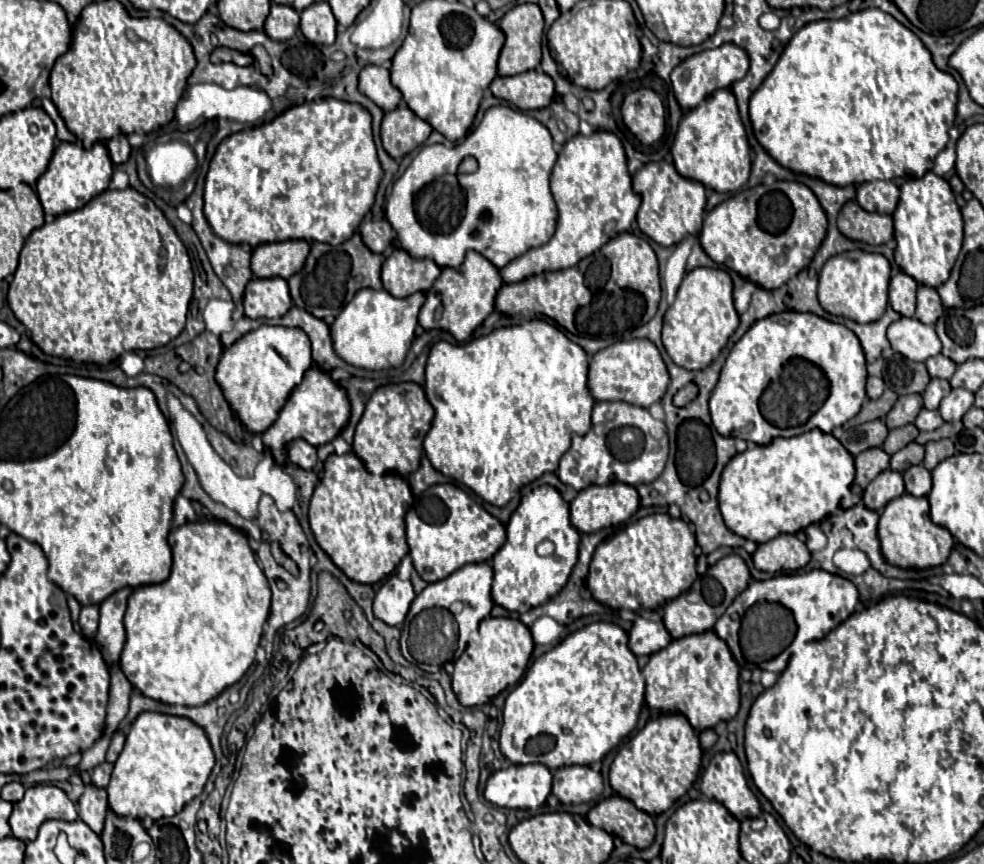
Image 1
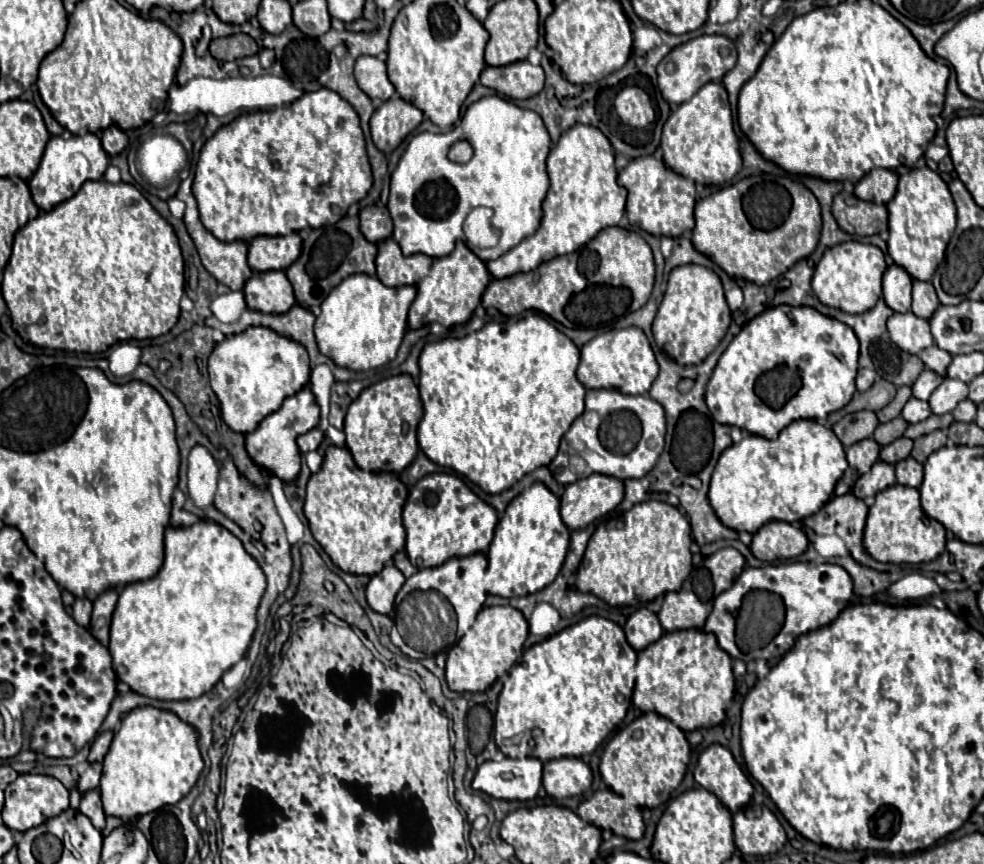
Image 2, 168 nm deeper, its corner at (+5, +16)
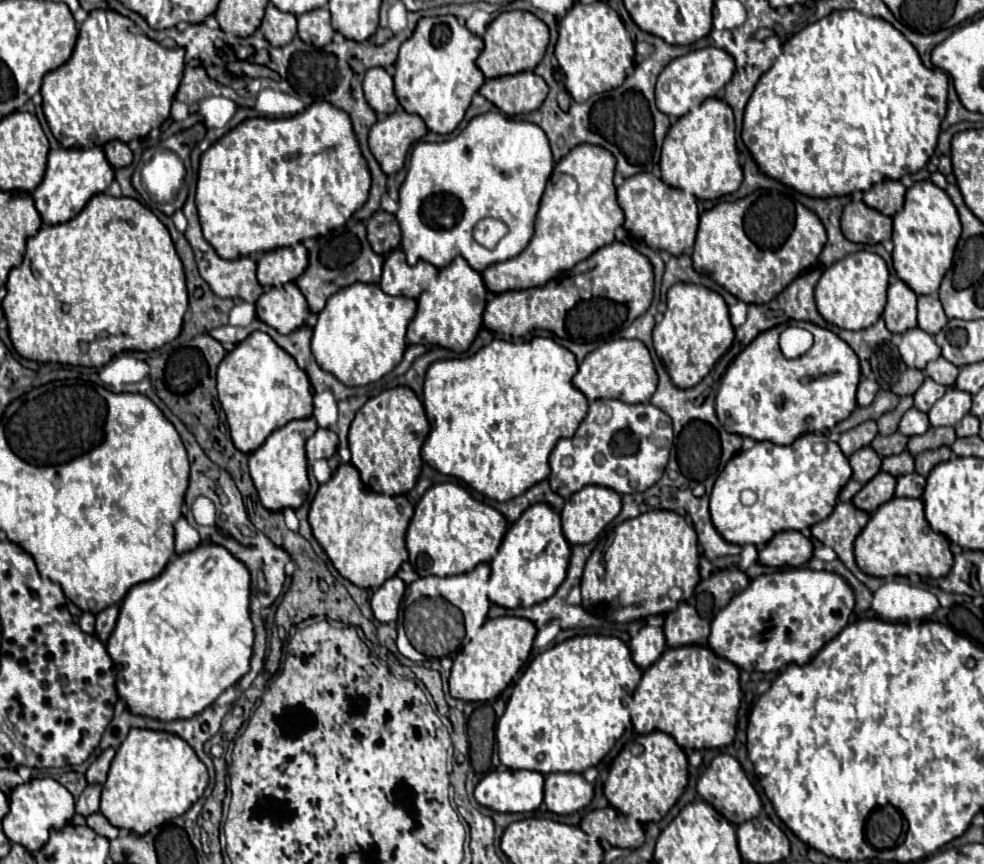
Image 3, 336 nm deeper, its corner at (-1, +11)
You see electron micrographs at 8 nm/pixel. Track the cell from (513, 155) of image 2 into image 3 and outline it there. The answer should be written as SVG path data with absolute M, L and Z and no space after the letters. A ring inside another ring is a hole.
M499 111L473 117L469 125L449 141L417 143L411 153L405 183L399 189L399 211L395 213L403 231L401 249L407 255L407 263L415 265L417 261L427 261L441 269L461 255L475 271L481 273L493 263L515 257L525 249L533 235L535 215L551 171L553 155L543 129L535 123L511 119ZM485 217L499 219L507 227L507 237L501 239L495 249L487 249L473 239L473 227Z

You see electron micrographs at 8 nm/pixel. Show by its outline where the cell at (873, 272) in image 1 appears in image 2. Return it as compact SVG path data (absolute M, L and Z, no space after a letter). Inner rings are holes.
M849 240L827 248L821 256L813 274L813 292L825 306L833 306L849 314L861 314L871 310L881 298L881 276L885 268L885 256L877 246Z

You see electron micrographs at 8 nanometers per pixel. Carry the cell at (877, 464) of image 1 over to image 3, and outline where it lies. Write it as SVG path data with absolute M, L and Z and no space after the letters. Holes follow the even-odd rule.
M863 447L853 453L849 463L853 469L853 481L857 481L861 487L881 471L881 457L871 447Z

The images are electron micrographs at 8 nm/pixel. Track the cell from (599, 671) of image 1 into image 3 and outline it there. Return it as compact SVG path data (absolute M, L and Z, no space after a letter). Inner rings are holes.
M585 635L567 639L537 655L515 683L507 709L497 723L499 759L507 769L529 769L547 773L583 773L595 767L615 747L631 723L627 697L641 681L641 671L631 659L629 647L617 637Z

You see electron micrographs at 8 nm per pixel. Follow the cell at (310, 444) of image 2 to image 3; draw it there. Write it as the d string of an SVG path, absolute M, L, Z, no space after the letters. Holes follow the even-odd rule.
M317 429L311 439L307 439L307 459L329 459L337 451L337 435L331 429Z

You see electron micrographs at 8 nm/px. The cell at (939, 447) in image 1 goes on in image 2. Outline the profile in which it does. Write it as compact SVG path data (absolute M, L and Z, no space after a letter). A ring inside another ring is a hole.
M935 430L935 432L925 434L925 436L919 436L919 438L915 440L915 446L913 446L911 456L913 456L915 460L919 460L919 462L925 462L931 452L939 450L939 448L945 446L945 444L947 444L947 434L945 434L943 430Z

